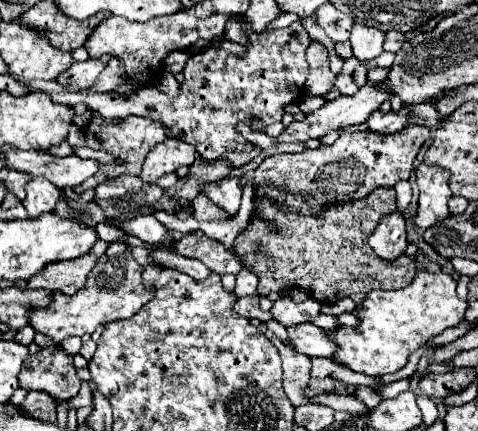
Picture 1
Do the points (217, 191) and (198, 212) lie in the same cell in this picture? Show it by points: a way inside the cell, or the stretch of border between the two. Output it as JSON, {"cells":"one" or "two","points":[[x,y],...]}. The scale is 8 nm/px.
{"cells":"two","points":[[200,193],[208,196],[217,206],[226,210],[230,215],[234,215]]}

